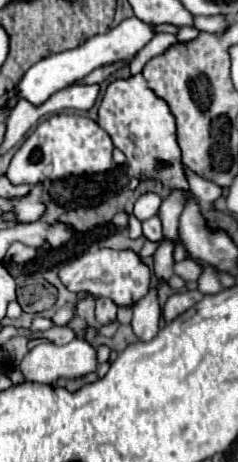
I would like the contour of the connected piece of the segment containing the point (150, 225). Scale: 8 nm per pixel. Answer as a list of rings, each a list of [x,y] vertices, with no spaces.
[[[150,217],[150,219],[142,221],[142,227],[144,227],[144,237],[148,241],[160,241],[162,239],[162,225],[160,225],[158,217]]]

